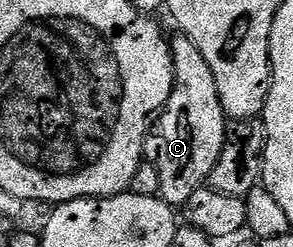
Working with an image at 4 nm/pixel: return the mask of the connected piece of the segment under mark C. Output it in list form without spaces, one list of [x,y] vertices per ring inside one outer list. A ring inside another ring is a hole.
[[[177,34],[174,37],[171,40],[173,89],[165,107],[161,109],[148,129],[145,137],[144,159],[151,166],[155,166],[155,171],[159,174],[161,199],[174,206],[183,206],[189,201],[191,194],[195,194],[195,190],[208,181],[211,170],[215,170],[215,162],[219,162],[219,154],[225,145],[227,117],[219,102],[219,90],[215,90],[215,74],[211,74],[211,66],[207,66],[203,54],[195,50],[195,42],[191,42],[189,36]]]

